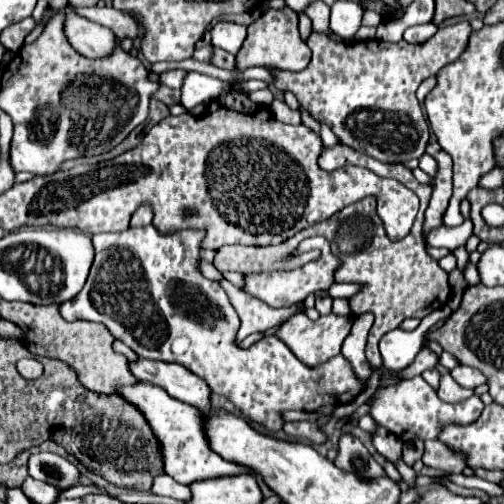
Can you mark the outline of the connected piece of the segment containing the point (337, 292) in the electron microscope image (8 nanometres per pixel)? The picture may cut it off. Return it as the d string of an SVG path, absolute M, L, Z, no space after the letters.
M334 282L334 284L328 288L328 292L330 292L332 298L352 298L352 296L356 296L362 288L364 288L362 284L336 284L336 282Z

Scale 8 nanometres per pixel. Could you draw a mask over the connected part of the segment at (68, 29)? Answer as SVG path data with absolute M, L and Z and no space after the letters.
M72 4L52 12L52 16L60 12L64 12L64 34L76 52L80 52L86 58L100 58L112 52L116 36L110 28L104 28L96 22L82 18L80 14L74 12Z

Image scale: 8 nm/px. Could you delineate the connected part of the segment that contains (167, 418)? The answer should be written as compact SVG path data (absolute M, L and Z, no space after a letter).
M148 382L120 388L118 394L122 394L130 404L136 404L136 408L140 408L144 416L148 416L148 424L152 424L152 430L156 432L156 436L160 436L160 444L164 448L164 472L172 476L176 482L190 486L192 482L200 482L208 478L252 474L250 468L236 462L228 462L210 448L210 440L204 428L208 414L202 412L200 408L180 402L168 396L168 392L164 392L162 388L150 386Z

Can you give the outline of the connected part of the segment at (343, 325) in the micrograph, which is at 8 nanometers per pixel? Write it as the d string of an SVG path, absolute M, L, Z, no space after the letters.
M328 314L315 321L306 316L294 316L276 332L276 336L288 344L298 360L306 366L316 366L340 352L350 326L352 318L348 316Z

